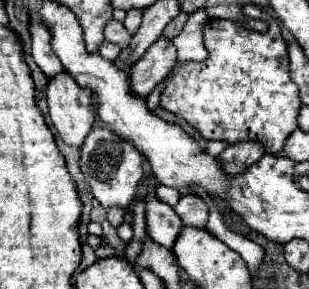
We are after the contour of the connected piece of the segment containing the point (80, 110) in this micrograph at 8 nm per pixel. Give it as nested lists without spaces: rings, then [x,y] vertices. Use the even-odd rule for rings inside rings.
[[[59,73],[55,77],[49,79],[47,83],[47,105],[49,105],[49,115],[51,115],[51,121],[55,125],[55,129],[59,131],[61,139],[67,143],[67,145],[75,145],[75,147],[81,147],[87,133],[91,131],[93,123],[95,123],[95,95],[87,89],[87,87],[81,87],[77,85],[77,81],[67,73]]]

